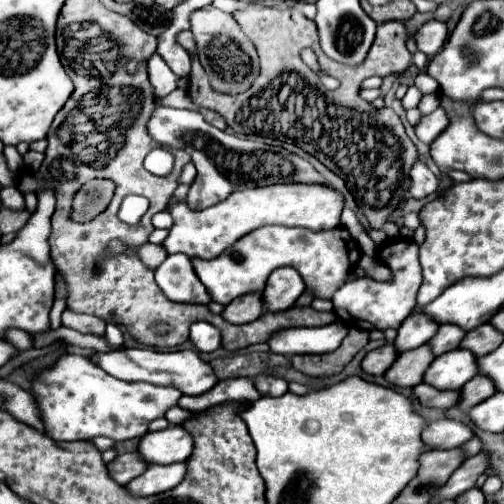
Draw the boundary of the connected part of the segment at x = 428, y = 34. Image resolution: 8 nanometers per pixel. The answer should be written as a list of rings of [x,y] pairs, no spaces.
[[[430,19],[430,21],[426,21],[426,23],[416,31],[414,39],[416,39],[416,43],[418,43],[418,49],[420,49],[422,53],[426,53],[428,57],[432,57],[432,55],[436,55],[436,51],[440,51],[440,47],[444,45],[446,35],[448,35],[446,23],[436,21],[436,19]]]

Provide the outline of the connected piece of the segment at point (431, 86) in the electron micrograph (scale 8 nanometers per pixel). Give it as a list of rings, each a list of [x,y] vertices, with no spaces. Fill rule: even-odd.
[[[426,71],[418,73],[414,85],[422,91],[422,93],[436,93],[438,91],[438,81],[434,77],[430,77]]]

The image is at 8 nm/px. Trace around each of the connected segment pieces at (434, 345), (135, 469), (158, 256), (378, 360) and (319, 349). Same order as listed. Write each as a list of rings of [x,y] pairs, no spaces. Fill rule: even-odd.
[[[442,325],[438,329],[438,333],[428,341],[428,345],[430,345],[432,353],[438,357],[438,355],[442,355],[446,351],[456,349],[462,337],[464,337],[464,331],[460,331],[460,327],[456,327],[456,325]]]
[[[124,453],[124,455],[118,455],[112,463],[108,463],[108,473],[116,483],[126,485],[128,481],[144,473],[146,467],[148,465],[136,453]]]
[[[146,243],[146,245],[142,245],[140,249],[138,249],[138,255],[140,255],[140,259],[148,265],[148,267],[152,267],[152,269],[156,269],[164,259],[166,259],[166,249],[162,247],[162,245],[154,245],[154,243]]]
[[[386,343],[384,347],[380,349],[374,349],[374,351],[368,351],[366,357],[362,359],[360,367],[366,375],[382,375],[390,365],[392,361],[396,359],[396,349],[392,347],[392,343]]]
[[[330,323],[318,329],[298,327],[296,331],[280,331],[280,335],[272,335],[268,345],[274,353],[282,353],[286,357],[298,353],[326,353],[334,351],[346,333],[348,327],[342,323]]]

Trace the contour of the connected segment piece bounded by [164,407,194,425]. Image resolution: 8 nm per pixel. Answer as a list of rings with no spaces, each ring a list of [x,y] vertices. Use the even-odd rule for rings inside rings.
[[[172,407],[164,417],[172,423],[172,425],[180,425],[180,423],[184,423],[184,419],[188,419],[188,417],[192,417],[194,413],[188,413],[188,411],[184,411],[184,409],[180,409],[180,407]]]

